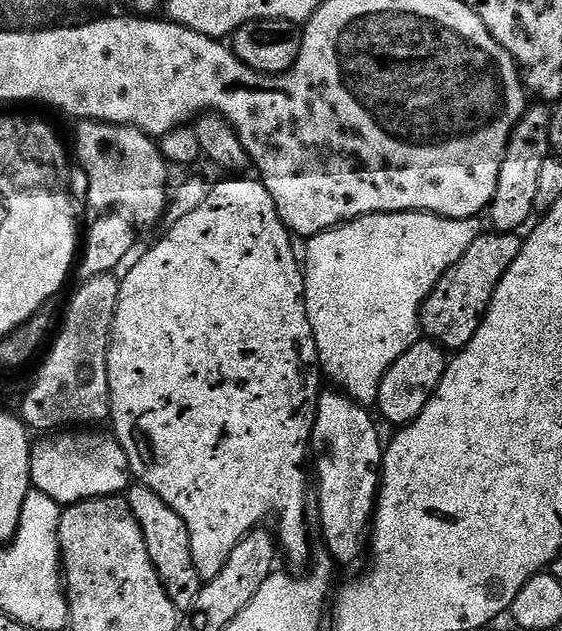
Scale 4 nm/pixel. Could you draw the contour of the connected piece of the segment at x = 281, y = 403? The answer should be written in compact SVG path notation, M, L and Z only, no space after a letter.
M227 178L221 180L219 184L211 187L210 193L204 198L204 202L200 202L200 206L196 206L196 210L192 210L192 214L184 214L184 218L180 218L176 223L169 225L165 230L166 237L163 240L158 240L153 245L147 247L144 258L140 258L140 262L128 275L121 277L118 286L118 309L114 315L114 325L110 331L110 349L108 350L108 382L110 383L110 420L114 429L112 435L118 441L120 447L126 452L126 457L130 463L130 470L133 479L137 483L148 486L148 490L156 490L156 494L160 494L160 498L164 498L164 502L168 502L168 506L172 506L172 510L176 510L176 514L180 514L180 518L184 518L184 526L188 526L188 534L192 542L192 562L196 562L196 570L200 574L203 582L209 582L212 578L216 578L220 574L220 570L224 570L224 566L228 562L228 554L232 554L232 550L236 550L236 546L242 541L249 532L255 531L259 527L261 520L266 520L269 516L275 516L280 523L286 524L286 544L284 540L284 556L287 556L292 563L295 564L295 569L302 570L309 565L312 559L312 543L310 544L310 532L306 529L306 472L302 469L302 463L306 460L306 447L311 447L312 433L314 431L314 415L318 412L318 398L320 395L320 387L318 388L318 376L320 380L320 365L318 363L318 347L314 341L312 334L312 326L308 322L308 314L306 313L306 281L304 279L304 268L300 263L300 256L294 253L295 241L292 239L291 233L282 224L282 220L278 216L276 206L272 202L272 194L268 194L268 190L262 185L261 180L251 178L251 180L242 180L246 178Z

